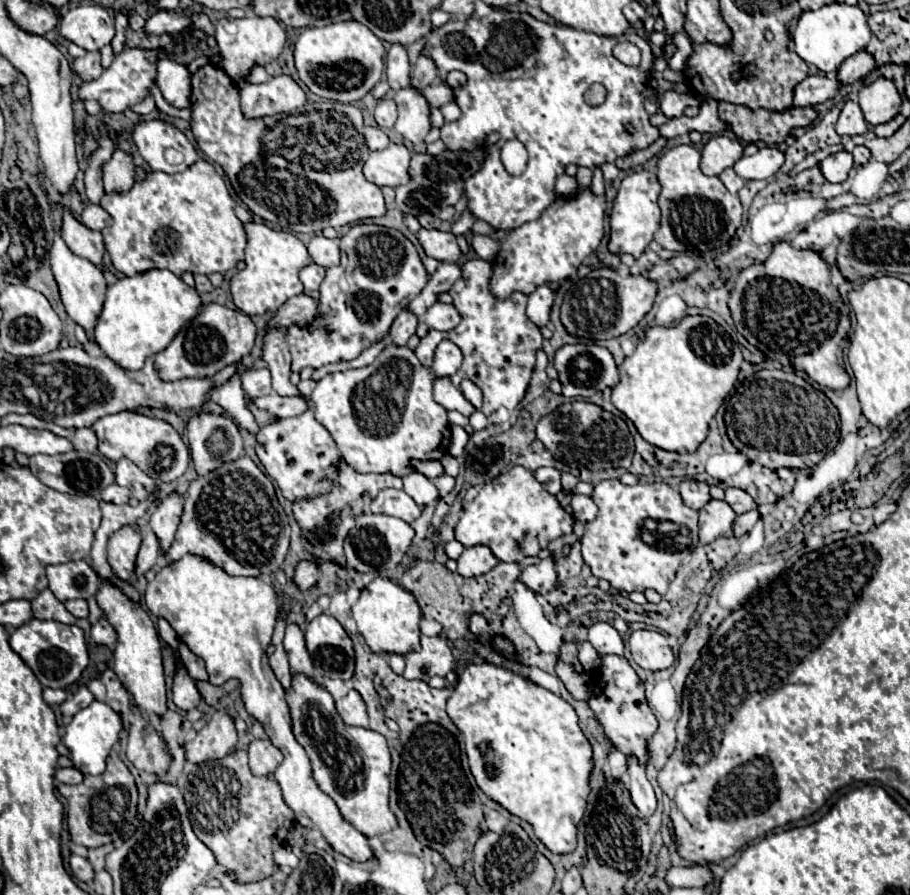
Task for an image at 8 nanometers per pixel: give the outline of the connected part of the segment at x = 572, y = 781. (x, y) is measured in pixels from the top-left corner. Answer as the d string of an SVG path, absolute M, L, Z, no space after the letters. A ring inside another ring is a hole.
M470 661L460 677L458 677L458 683L448 699L448 705L446 705L446 713L448 717L452 719L452 723L458 727L460 735L464 737L464 745L466 745L466 755L468 755L468 763L470 763L470 771L478 783L478 787L492 799L496 801L500 807L504 807L508 813L520 817L522 821L530 823L536 837L556 855L566 855L566 853L572 853L576 849L576 827L578 823L582 821L584 813L586 813L586 805L588 805L588 795L590 795L590 775L594 771L594 759L592 759L592 747L594 747L594 739L588 739L586 733L582 731L580 727L580 721L578 721L578 715L574 711L574 707L564 701L560 695L554 695L550 693L548 689L542 689L538 687L536 683L532 683L526 675L514 671L512 667L506 667L506 665L496 665L496 663L490 663L490 661Z

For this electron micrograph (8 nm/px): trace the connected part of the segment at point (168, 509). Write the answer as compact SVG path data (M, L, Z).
M172 491L160 499L158 507L154 509L154 513L150 517L150 529L160 539L162 551L166 551L174 539L174 533L178 529L180 515L182 515L182 505L184 505L184 497L176 491Z

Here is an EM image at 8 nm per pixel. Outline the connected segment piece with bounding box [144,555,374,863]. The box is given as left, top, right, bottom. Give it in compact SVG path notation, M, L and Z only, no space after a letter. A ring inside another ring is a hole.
M186 555L184 559L164 567L148 583L144 601L152 615L164 617L174 627L180 641L184 641L192 653L206 661L212 685L224 685L226 679L232 677L242 683L240 689L246 711L262 723L268 739L284 755L284 761L276 767L274 777L282 789L286 805L294 811L296 821L304 827L318 827L336 853L356 863L372 863L374 851L368 837L356 831L340 815L336 803L332 803L332 799L328 799L328 795L316 787L310 761L292 733L292 719L284 689L272 673L266 657L266 647L272 641L278 613L272 585L268 585L264 579L230 577L206 559Z

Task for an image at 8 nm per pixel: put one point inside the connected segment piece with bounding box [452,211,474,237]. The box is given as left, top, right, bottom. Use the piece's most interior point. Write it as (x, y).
(463, 224)

